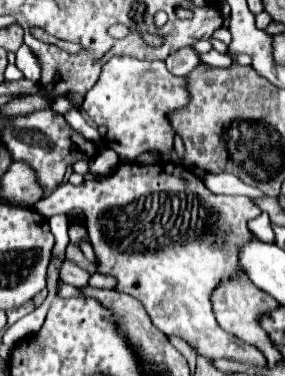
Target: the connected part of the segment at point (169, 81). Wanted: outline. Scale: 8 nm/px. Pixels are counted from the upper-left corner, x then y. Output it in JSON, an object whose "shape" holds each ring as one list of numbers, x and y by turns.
{"shape":[[131,56,111,58,97,80,97,84,87,92,83,110,97,126,107,126,105,144,119,154,119,158,135,160,139,154,149,150,159,150,161,160,165,152,173,148,173,128,167,114,185,106,189,94,185,88,185,78,167,72,165,62,143,62]]}

